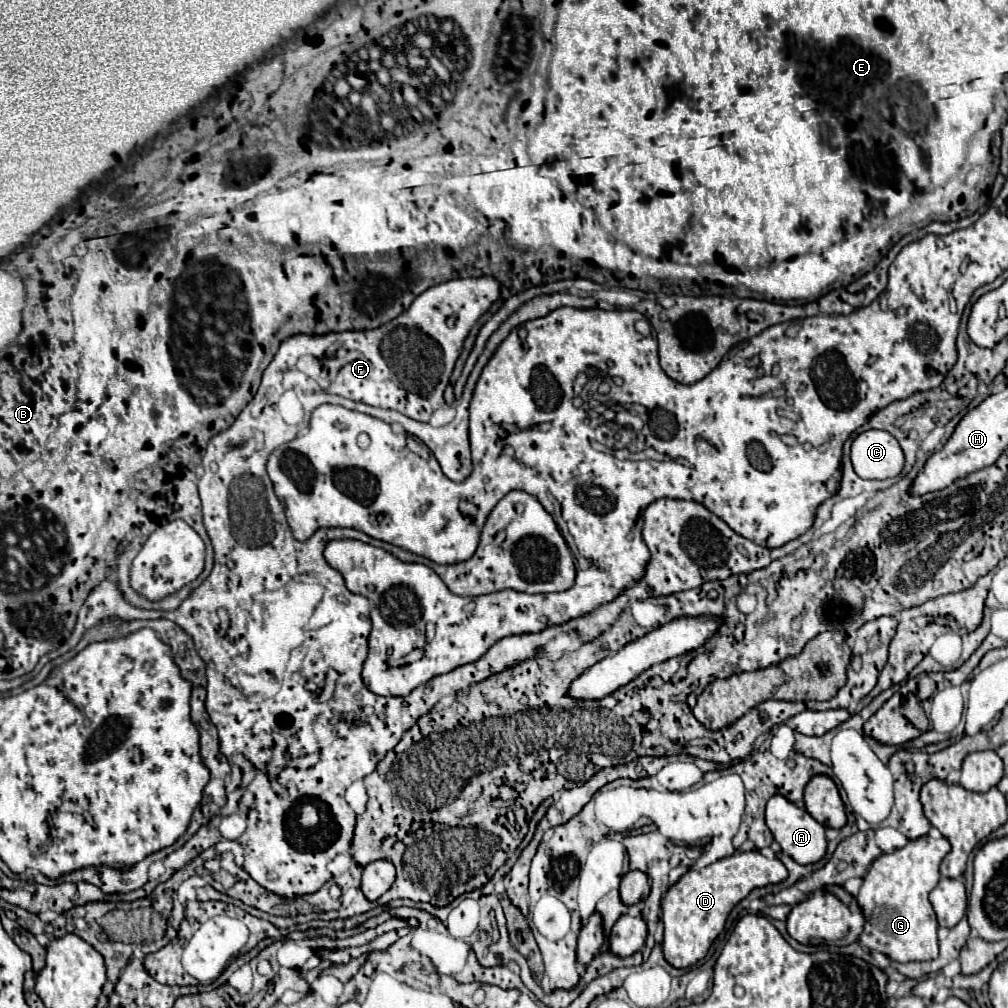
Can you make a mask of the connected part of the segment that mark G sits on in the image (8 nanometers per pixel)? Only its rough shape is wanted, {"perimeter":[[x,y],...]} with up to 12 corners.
{"perimeter":[[946,838],[882,854],[856,902],[860,946],[894,962],[938,956],[928,894]]}

